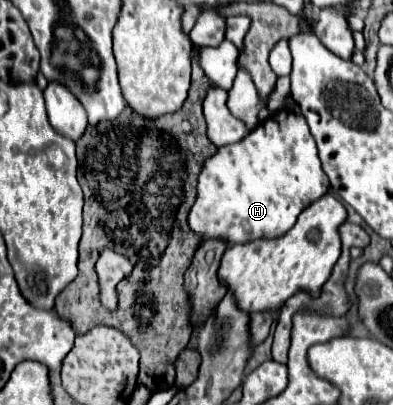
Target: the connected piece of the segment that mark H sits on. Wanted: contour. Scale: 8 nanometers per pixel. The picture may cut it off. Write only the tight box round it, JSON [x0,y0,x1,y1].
[189,109,329,243]

